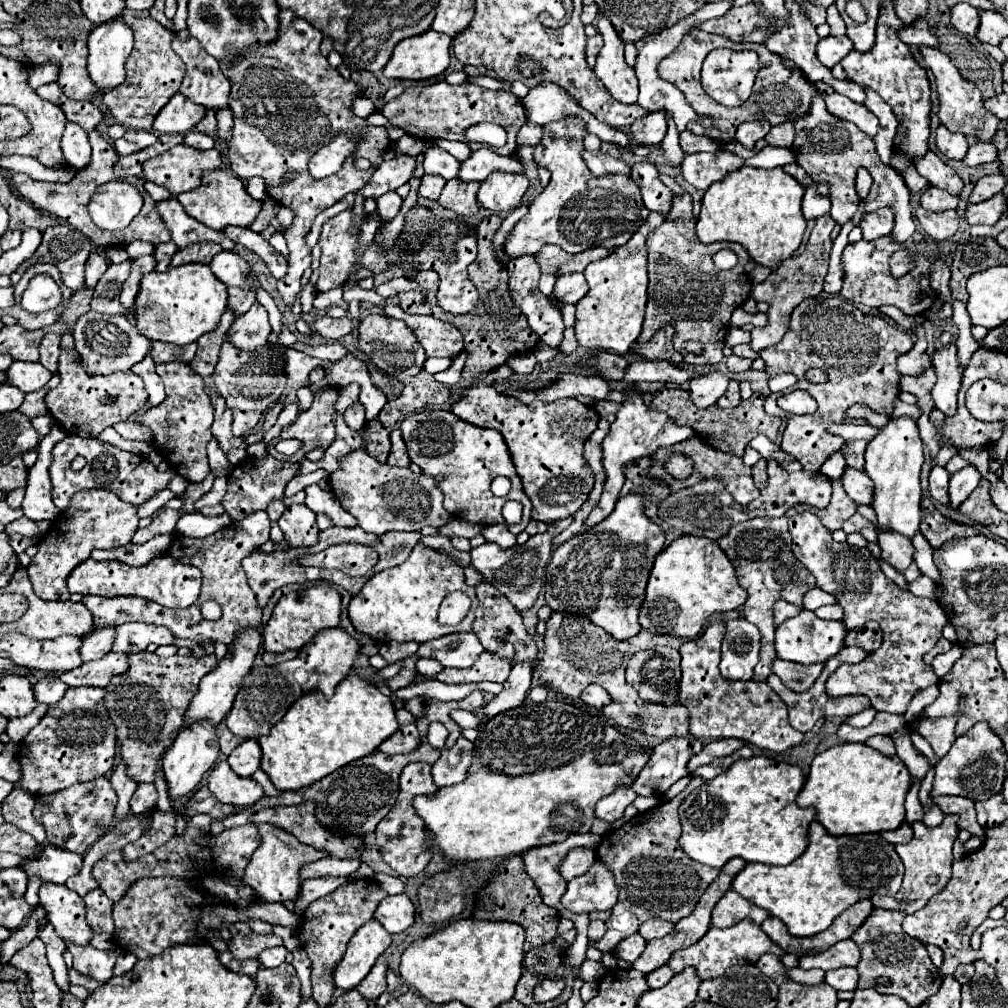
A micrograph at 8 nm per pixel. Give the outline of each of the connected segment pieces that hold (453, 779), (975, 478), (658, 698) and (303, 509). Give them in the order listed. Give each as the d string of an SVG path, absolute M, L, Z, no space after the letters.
M463 737L451 749L445 749L445 753L441 753L439 761L431 767L435 785L447 787L447 785L455 785L455 783L463 781L467 775L467 769L471 765L471 751L473 751L473 743Z
M969 463L967 467L963 467L963 469L959 469L957 473L951 475L949 499L951 499L951 507L953 509L957 509L971 495L971 491L979 485L981 477L983 475L979 473L979 469L973 463Z
M653 647L645 649L641 653L633 655L633 661L627 665L627 681L637 689L639 697L643 701L655 701L657 705L679 705L677 693L679 693L679 681L681 681L681 669L679 669L679 651L671 647Z
M291 505L279 519L279 527L291 547L309 547L317 543L317 523L315 513L307 505Z

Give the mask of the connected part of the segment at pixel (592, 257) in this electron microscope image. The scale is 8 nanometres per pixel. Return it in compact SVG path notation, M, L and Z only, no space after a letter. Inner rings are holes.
M543 245L543 249L535 255L541 273L553 273L553 275L563 275L563 273L573 273L573 271L583 271L589 263L603 259L609 255L609 249L605 247L593 247L581 253L565 253L557 245Z

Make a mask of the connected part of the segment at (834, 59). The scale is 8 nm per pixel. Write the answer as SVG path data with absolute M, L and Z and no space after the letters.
M847 35L843 37L823 37L819 43L817 43L817 57L819 61L825 65L825 67L833 67L837 65L849 51L853 49L853 43L849 41Z

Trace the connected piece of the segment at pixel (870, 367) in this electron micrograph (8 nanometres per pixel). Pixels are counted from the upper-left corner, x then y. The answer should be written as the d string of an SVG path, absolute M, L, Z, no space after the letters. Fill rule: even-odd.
M821 293L817 297L807 297L795 307L785 337L759 353L767 363L769 375L795 373L799 377L797 385L789 387L785 393L805 389L819 403L813 415L787 415L781 449L791 453L805 469L817 471L831 453L843 447L843 439L831 435L827 429L835 423L851 423L845 419L845 411L853 403L867 403L873 411L891 415L901 377L895 361L911 347L913 339L909 333L895 329L879 315L863 313L839 295ZM809 369L823 369L829 381L811 383L807 379Z

